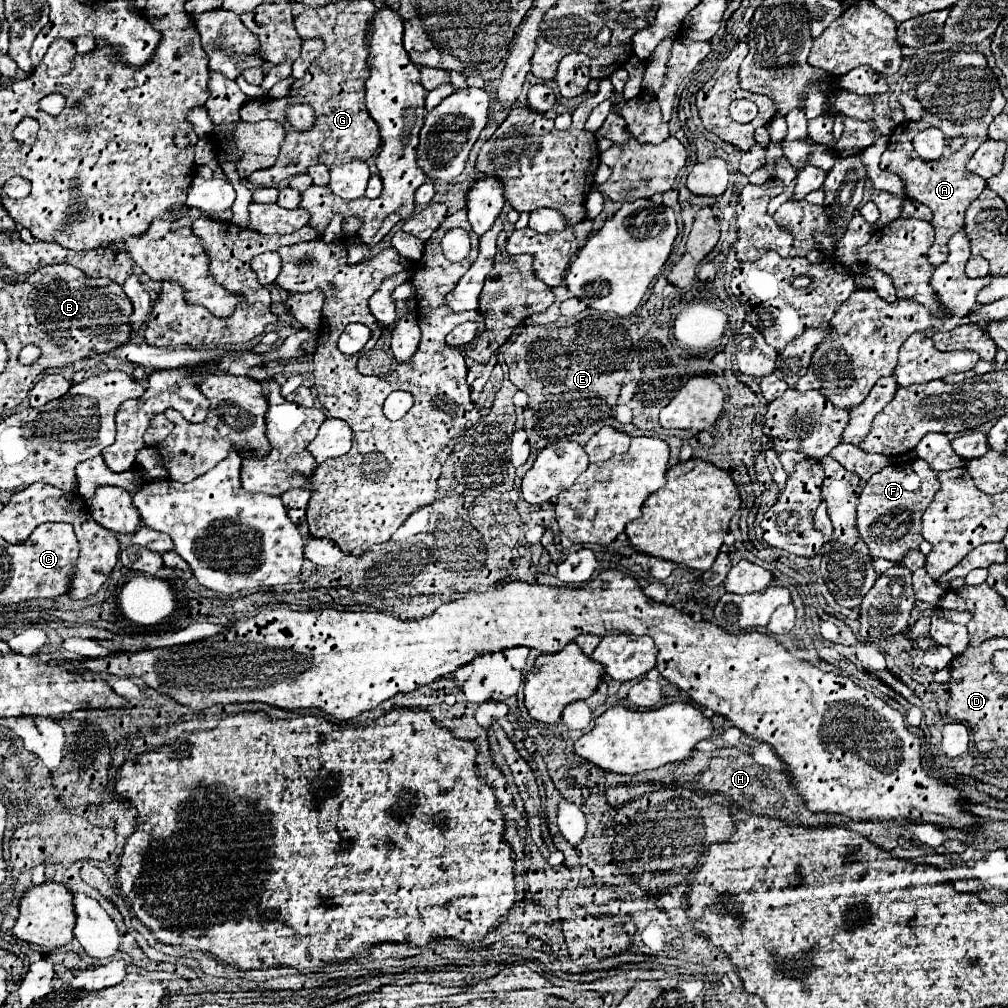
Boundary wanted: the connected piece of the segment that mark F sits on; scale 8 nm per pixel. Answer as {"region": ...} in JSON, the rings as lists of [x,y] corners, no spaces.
{"region":[[[920,459],[904,465],[888,465],[872,475],[858,501],[858,533],[870,549],[872,557],[882,557],[892,563],[900,561],[908,549],[918,549],[922,537],[922,513],[932,503],[940,489],[938,475]]]}

